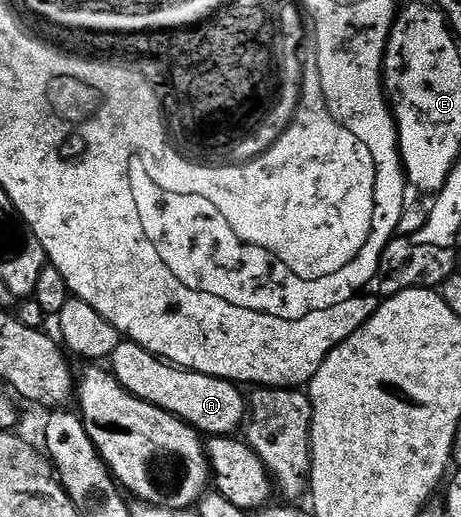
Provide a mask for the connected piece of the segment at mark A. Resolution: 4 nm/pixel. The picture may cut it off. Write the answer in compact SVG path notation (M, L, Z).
M119 342L108 360L112 374L119 385L145 403L156 405L162 411L175 415L190 424L195 431L206 437L215 435L233 436L234 431L243 426L248 410L248 399L241 395L239 384L229 379L217 379L199 371L187 371L185 367L175 367L153 355L138 343Z

